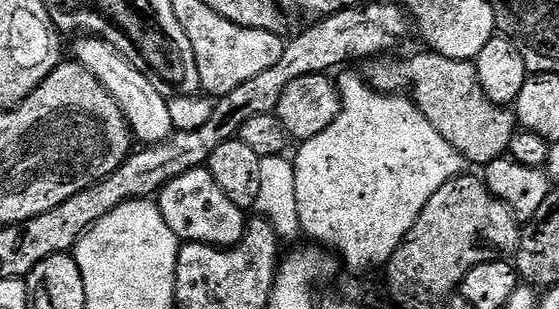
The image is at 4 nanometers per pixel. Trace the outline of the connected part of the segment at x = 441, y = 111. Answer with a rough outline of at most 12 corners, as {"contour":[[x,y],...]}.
{"contour":[[424,53],[381,57],[364,78],[407,93],[466,164],[508,152],[519,130],[477,68]]}

